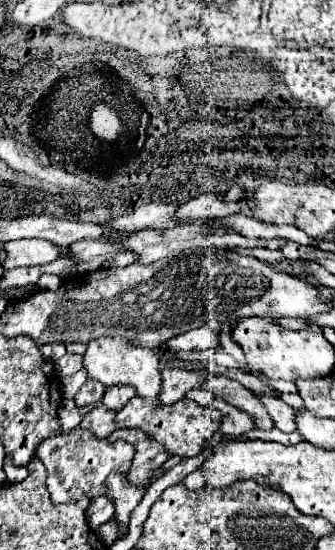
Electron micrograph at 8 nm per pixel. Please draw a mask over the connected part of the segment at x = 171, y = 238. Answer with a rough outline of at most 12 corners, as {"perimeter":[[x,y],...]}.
{"perimeter":[[185,224],[167,234],[141,230],[125,238],[139,262],[187,248],[271,248],[283,240],[249,240],[220,229]]}

